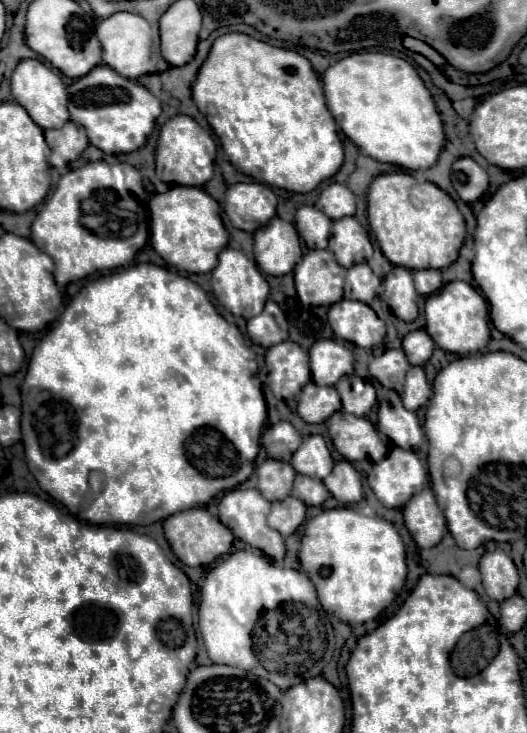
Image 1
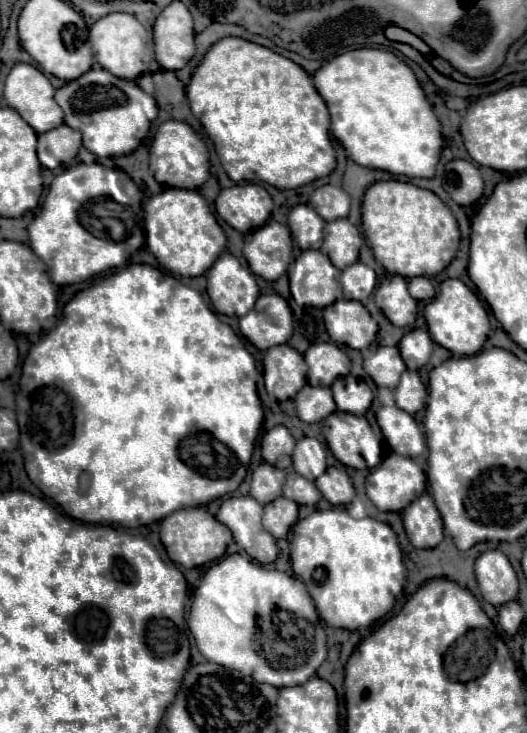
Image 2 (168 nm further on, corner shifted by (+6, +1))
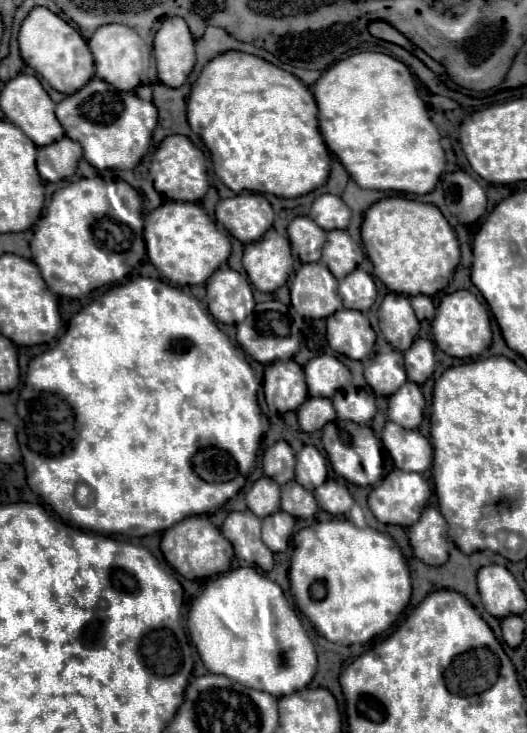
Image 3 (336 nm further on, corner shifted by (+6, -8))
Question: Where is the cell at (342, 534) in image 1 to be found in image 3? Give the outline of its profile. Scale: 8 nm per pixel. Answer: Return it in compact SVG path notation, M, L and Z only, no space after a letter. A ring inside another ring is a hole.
M349 520L315 522L293 536L291 594L317 634L341 646L365 644L385 632L411 598L407 562L389 534L357 528Z

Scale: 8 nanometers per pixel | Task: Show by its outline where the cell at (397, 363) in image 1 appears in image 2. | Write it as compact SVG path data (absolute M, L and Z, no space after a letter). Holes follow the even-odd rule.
M379 347L371 357L365 359L365 371L375 385L395 389L401 373L405 371L405 363L397 347Z

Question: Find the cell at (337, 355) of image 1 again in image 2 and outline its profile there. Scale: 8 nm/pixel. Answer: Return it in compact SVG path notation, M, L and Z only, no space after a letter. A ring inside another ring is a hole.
M317 343L305 351L309 365L309 385L331 385L333 379L345 377L351 369L349 357L335 343Z

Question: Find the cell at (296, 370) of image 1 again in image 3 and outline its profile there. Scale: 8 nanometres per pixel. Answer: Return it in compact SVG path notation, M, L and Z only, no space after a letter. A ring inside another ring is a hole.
M277 360L269 364L265 368L263 388L267 404L275 408L279 414L297 410L307 398L303 368L293 360Z

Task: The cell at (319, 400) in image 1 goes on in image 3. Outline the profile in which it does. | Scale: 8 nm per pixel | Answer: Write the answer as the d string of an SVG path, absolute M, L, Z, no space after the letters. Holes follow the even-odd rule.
M307 398L305 404L297 410L299 426L303 432L317 432L321 430L329 420L335 420L335 410L331 400L317 400L317 398Z

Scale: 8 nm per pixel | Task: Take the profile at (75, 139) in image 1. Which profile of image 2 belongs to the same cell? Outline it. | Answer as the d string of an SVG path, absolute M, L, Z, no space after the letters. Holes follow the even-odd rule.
M69 125L38 134L37 156L44 168L53 170L68 165L81 147L81 133Z

